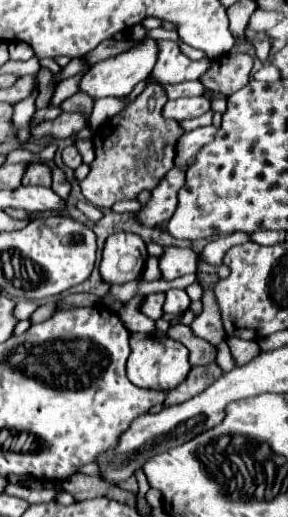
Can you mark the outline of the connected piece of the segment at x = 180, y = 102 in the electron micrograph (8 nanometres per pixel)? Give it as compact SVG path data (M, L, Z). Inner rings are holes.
M200 96L200 98L178 98L178 100L168 100L164 106L164 116L172 120L186 120L186 118L198 118L210 110L210 100Z

